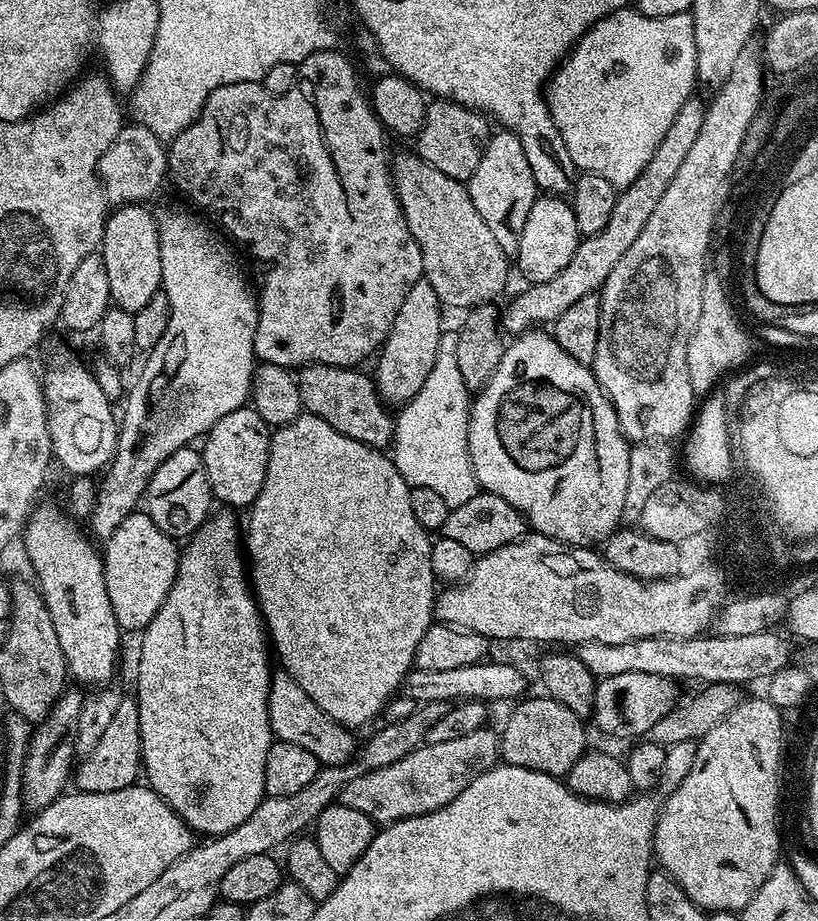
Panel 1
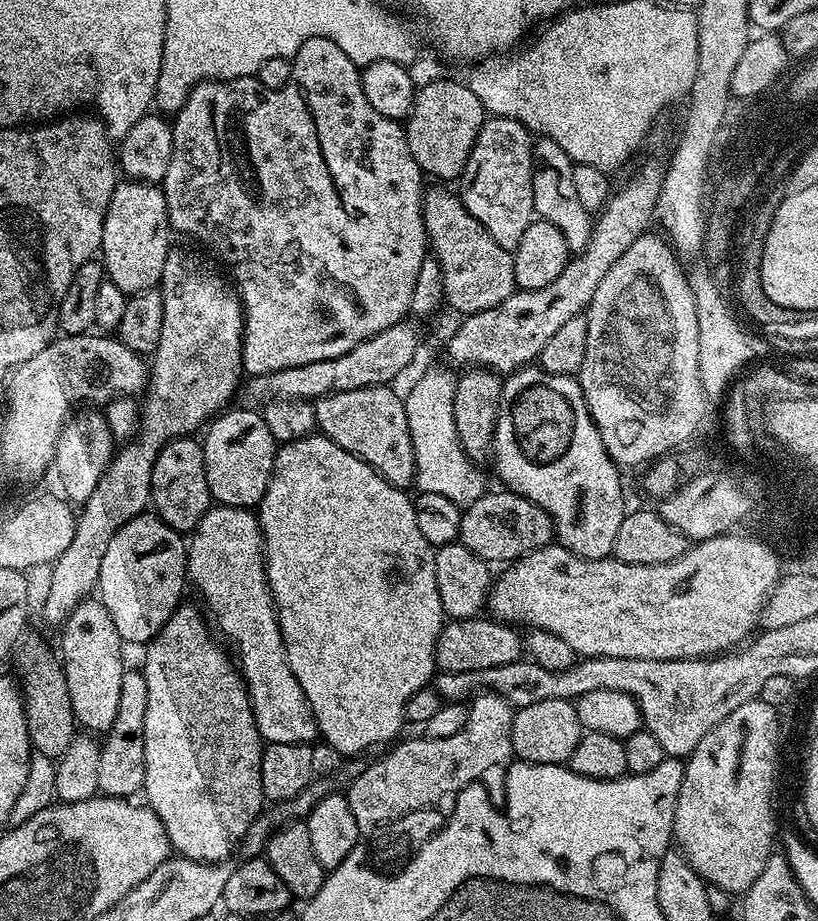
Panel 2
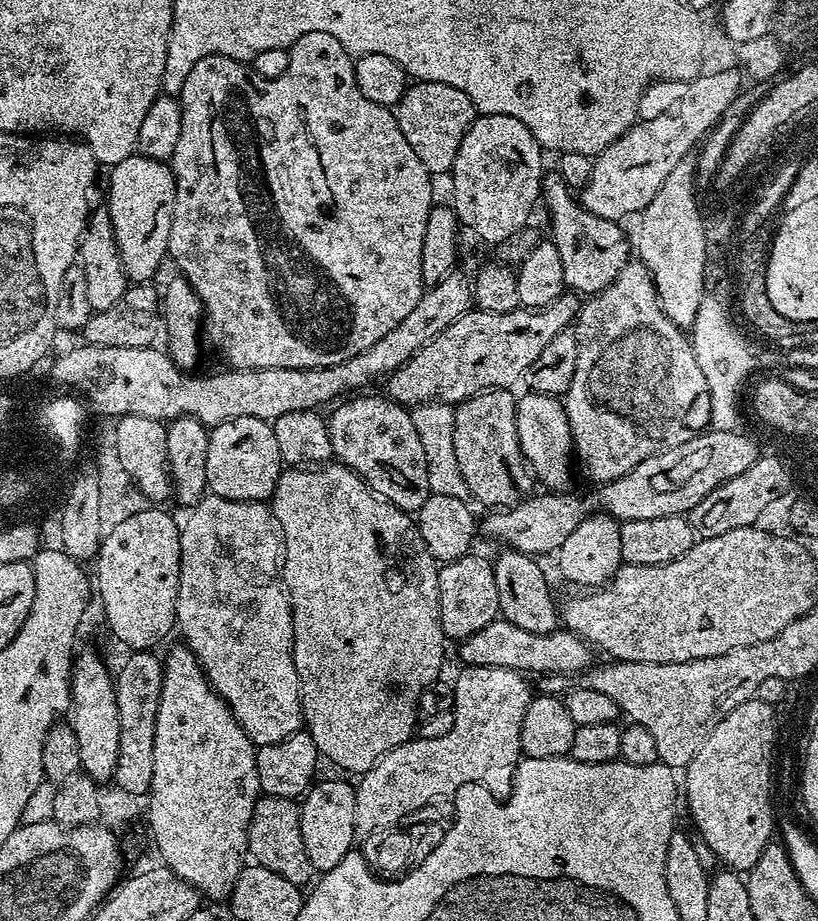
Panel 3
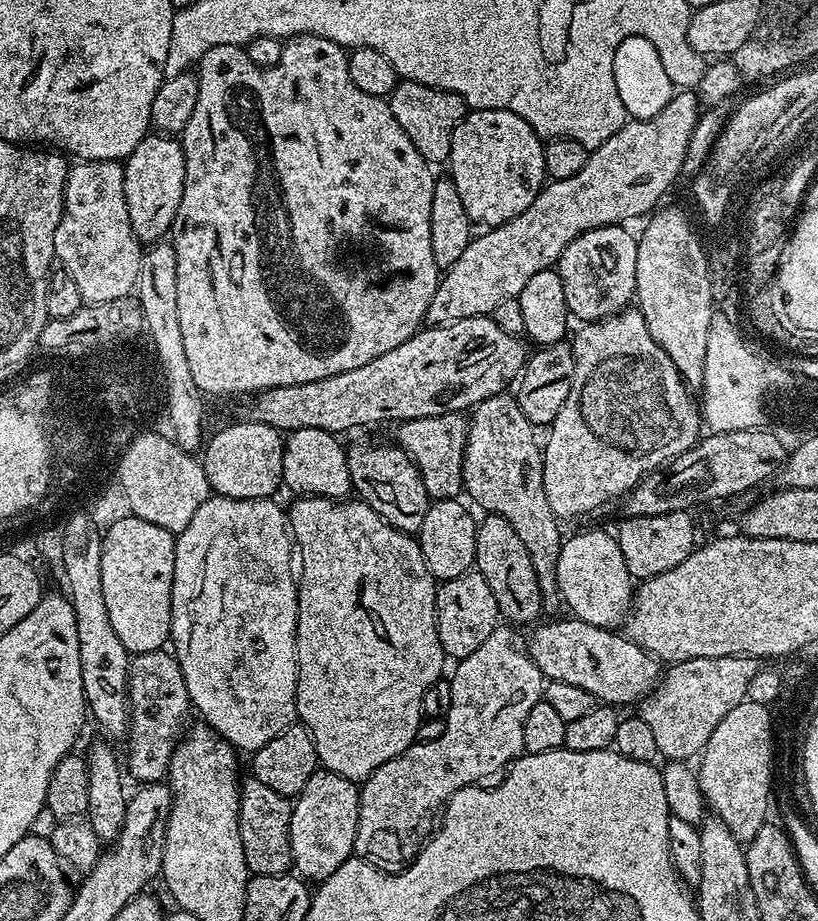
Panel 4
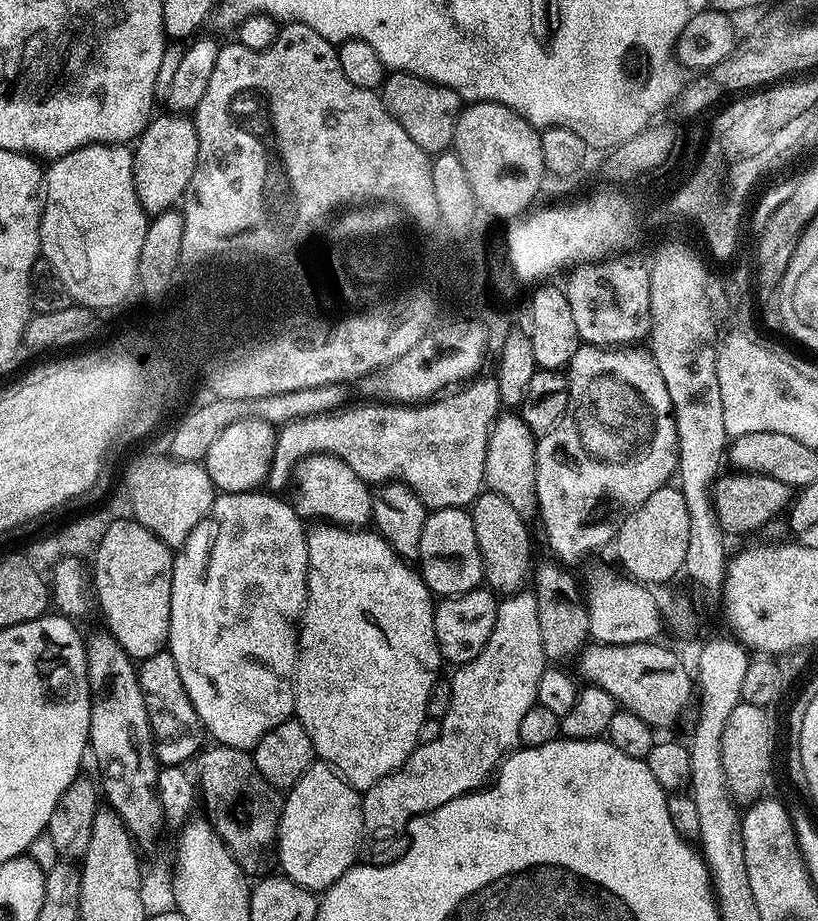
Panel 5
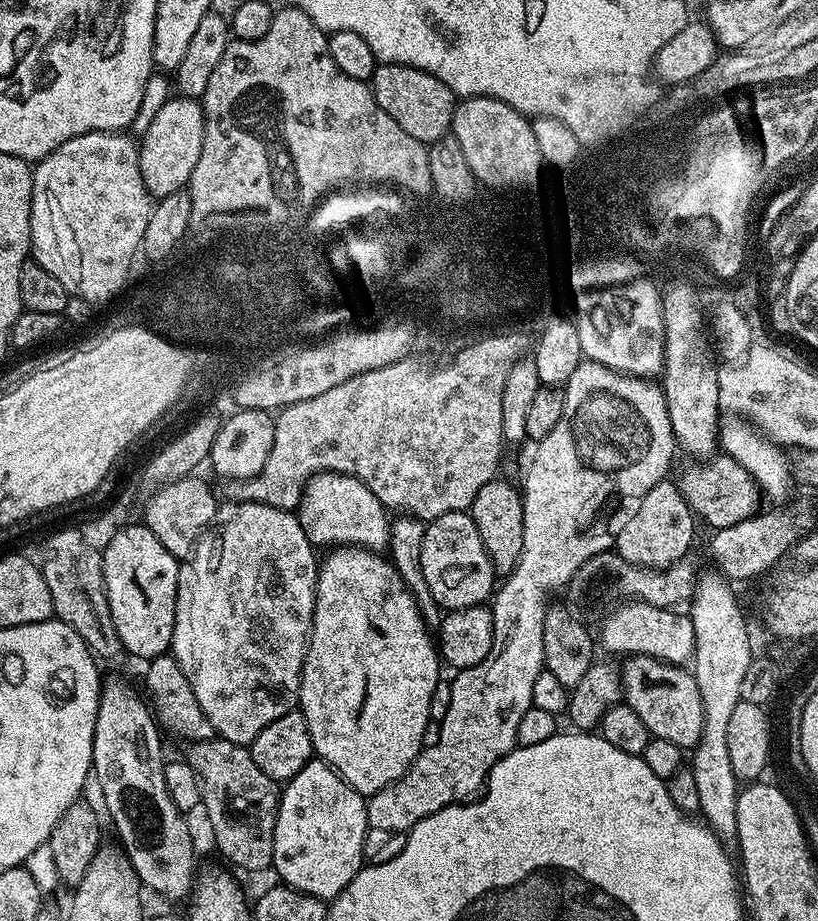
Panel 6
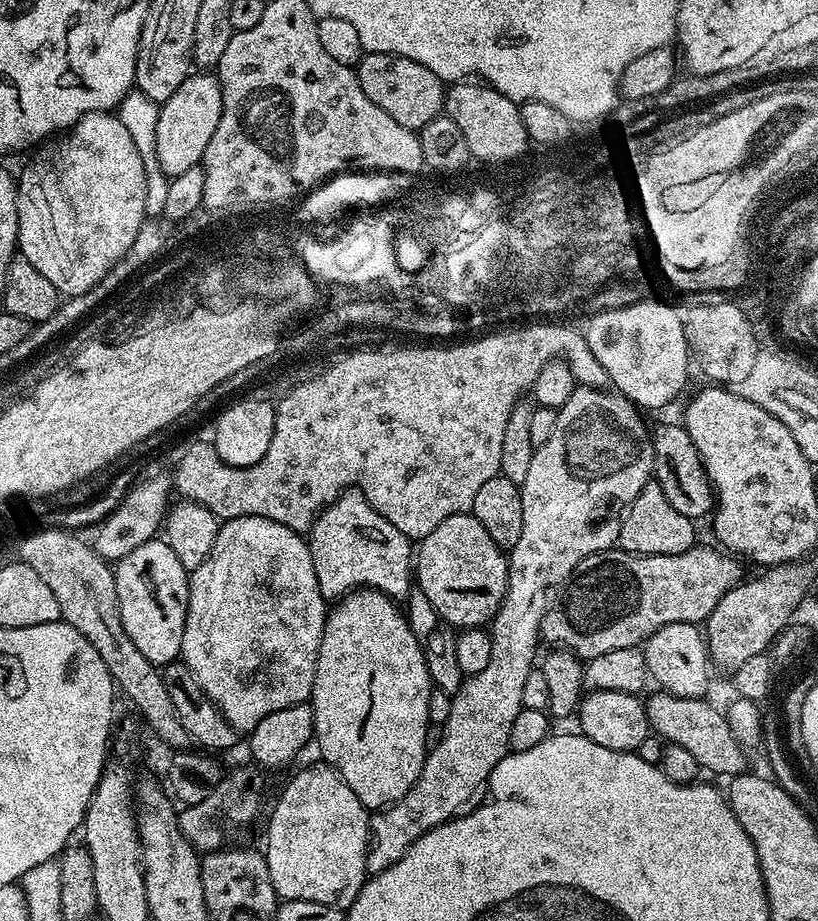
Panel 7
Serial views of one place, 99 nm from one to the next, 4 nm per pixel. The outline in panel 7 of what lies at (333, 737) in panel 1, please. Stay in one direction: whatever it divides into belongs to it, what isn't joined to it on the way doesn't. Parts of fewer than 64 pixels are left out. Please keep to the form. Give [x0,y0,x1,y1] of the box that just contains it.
[180,516,326,734]

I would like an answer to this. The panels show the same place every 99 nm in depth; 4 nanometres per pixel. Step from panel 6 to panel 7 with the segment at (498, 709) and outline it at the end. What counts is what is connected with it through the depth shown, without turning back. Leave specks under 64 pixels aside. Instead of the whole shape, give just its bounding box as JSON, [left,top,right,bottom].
[366,386,653,874]

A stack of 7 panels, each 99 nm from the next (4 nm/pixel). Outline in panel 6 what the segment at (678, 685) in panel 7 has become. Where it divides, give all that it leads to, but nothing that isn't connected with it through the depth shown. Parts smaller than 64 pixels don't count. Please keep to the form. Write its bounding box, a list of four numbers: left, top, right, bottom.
[598,600,696,665]

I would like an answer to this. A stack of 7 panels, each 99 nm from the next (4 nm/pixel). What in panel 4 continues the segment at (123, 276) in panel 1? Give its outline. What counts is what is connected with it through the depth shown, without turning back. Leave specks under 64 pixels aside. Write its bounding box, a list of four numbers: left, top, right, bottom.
[123,134,186,246]

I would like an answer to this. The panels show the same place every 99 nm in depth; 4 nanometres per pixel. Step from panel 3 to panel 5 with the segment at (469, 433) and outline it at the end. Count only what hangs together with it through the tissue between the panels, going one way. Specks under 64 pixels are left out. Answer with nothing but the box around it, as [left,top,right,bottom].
[484,414,590,662]

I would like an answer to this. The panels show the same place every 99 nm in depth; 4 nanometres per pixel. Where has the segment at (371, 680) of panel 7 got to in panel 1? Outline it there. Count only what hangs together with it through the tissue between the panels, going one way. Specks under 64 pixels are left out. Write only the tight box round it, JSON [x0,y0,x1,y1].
[246,412,438,730]

